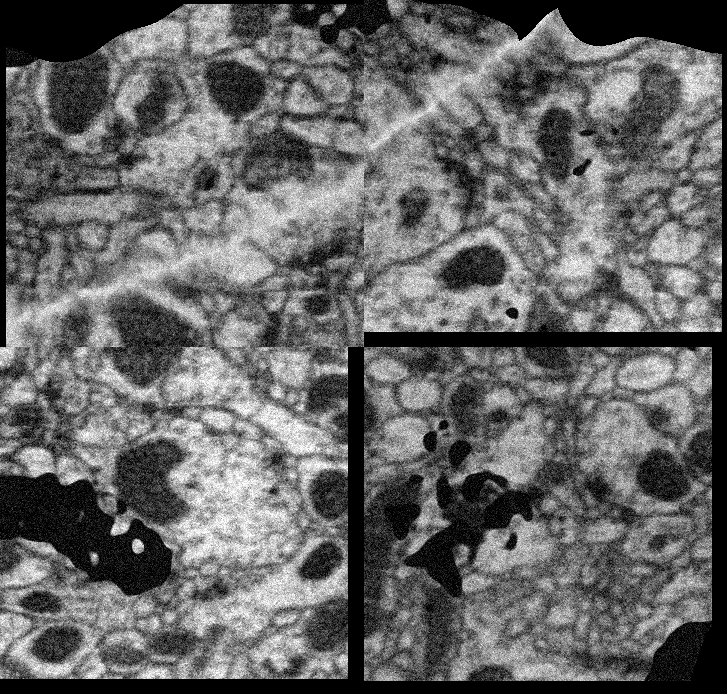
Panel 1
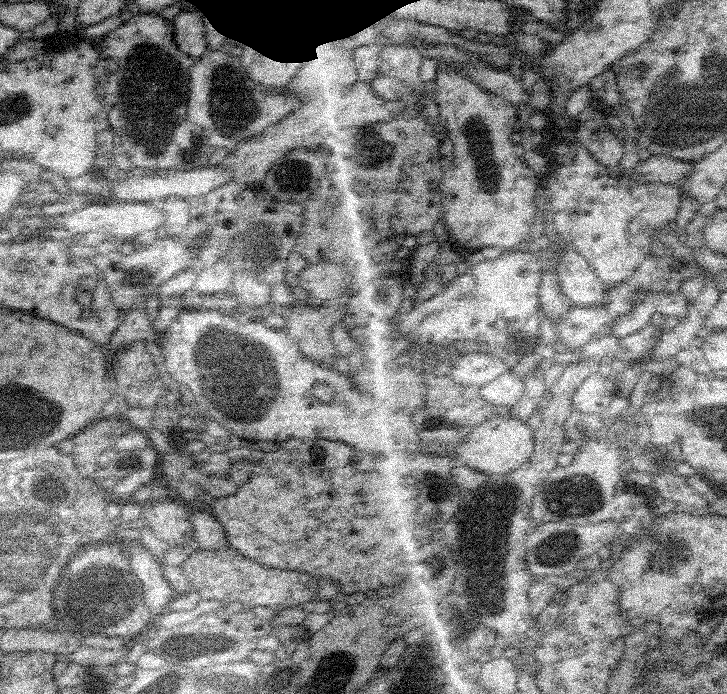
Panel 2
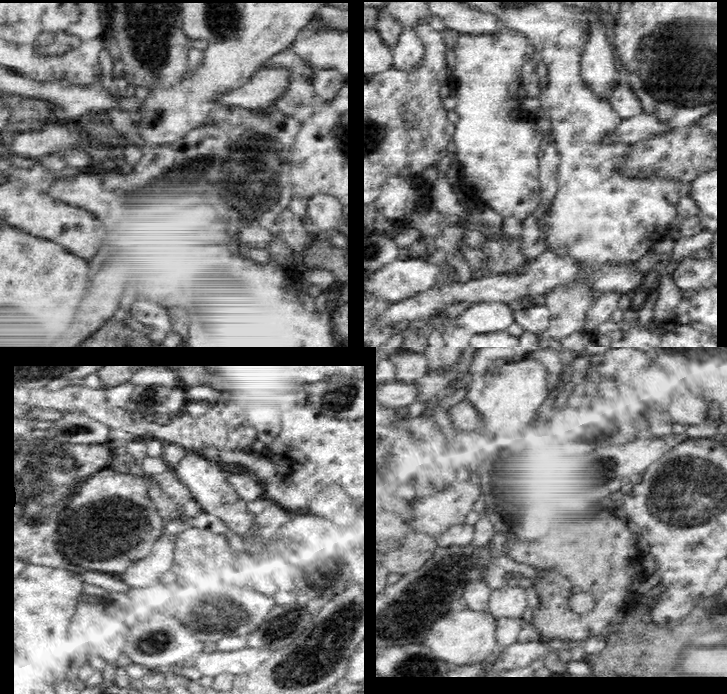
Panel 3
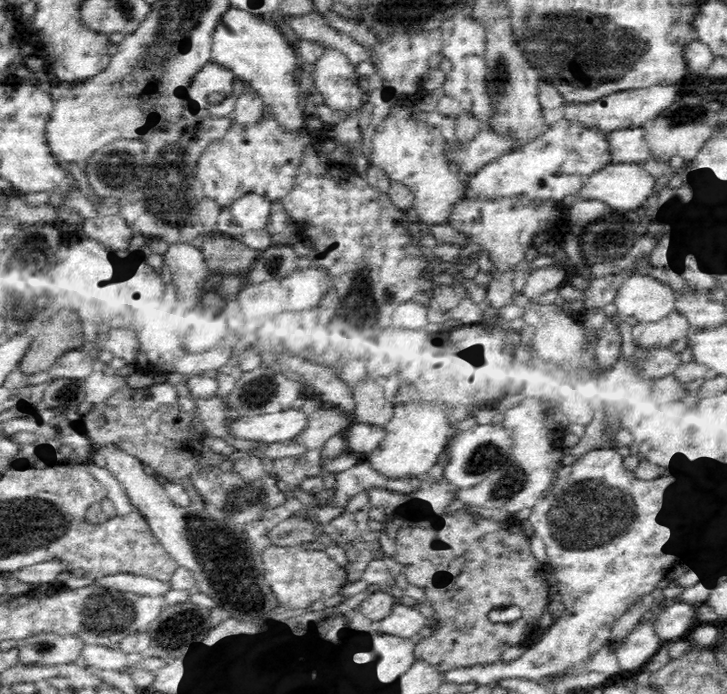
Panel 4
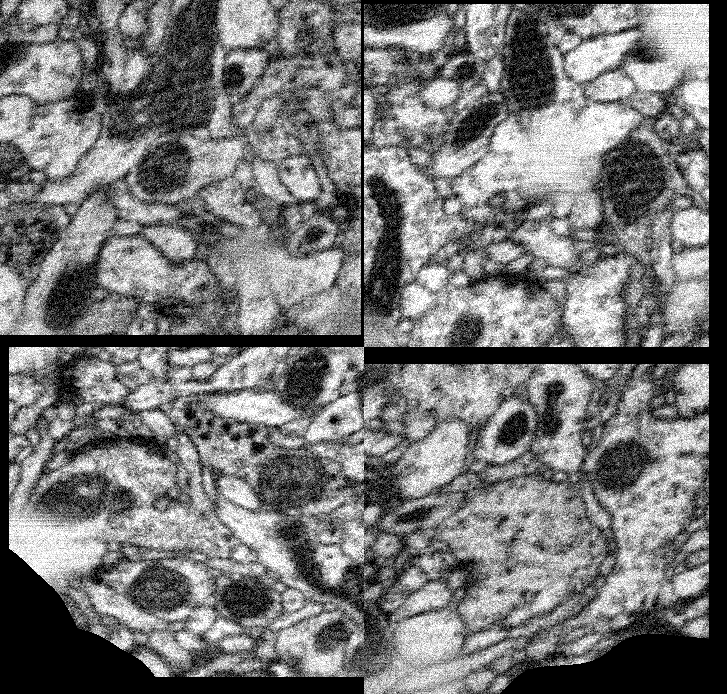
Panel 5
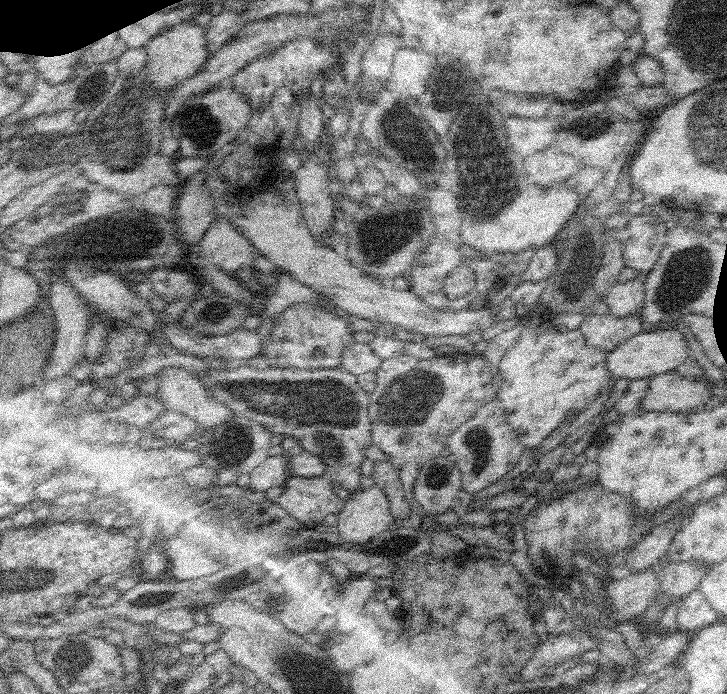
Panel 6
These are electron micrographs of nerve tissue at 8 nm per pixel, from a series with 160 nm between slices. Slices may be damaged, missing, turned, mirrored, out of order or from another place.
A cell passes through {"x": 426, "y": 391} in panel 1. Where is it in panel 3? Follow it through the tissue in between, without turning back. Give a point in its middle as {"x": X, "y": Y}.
{"x": 501, "y": 344}

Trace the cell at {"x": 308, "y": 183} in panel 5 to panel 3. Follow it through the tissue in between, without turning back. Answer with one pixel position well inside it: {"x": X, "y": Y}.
{"x": 324, "y": 211}

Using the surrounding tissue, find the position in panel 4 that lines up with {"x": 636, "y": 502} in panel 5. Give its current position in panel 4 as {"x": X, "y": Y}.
{"x": 590, "y": 556}

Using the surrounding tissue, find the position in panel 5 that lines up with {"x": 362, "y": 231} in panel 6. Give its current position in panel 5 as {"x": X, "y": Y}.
{"x": 406, "y": 165}

